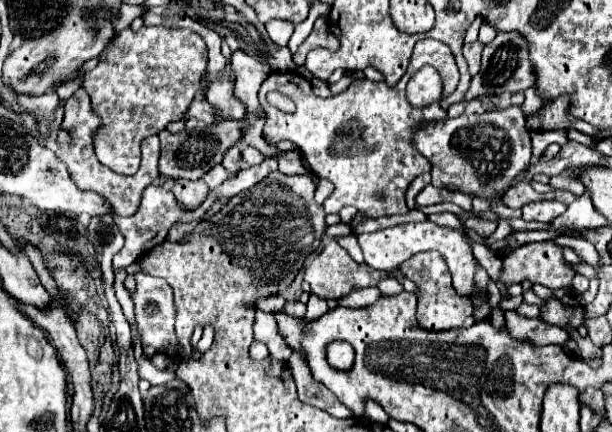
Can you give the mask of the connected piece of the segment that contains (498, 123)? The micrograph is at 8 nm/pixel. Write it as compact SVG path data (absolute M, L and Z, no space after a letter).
M512 105L504 111L460 115L416 131L416 149L420 141L422 153L430 157L434 165L432 185L488 199L492 203L492 211L504 219L520 217L520 211L504 205L502 195L518 175L526 173L532 161L532 143L528 133L524 133L524 121L522 105Z

